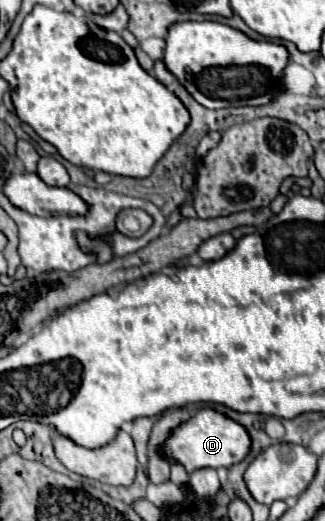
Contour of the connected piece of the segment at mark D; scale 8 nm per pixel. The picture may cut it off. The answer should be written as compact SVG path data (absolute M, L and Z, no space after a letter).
M206 407L206 409L200 409L186 423L182 423L178 429L174 429L174 433L164 445L164 455L174 457L188 469L188 473L192 473L202 467L212 467L212 469L232 467L250 453L250 447L252 447L252 439L244 429L244 425L232 421L220 411Z

